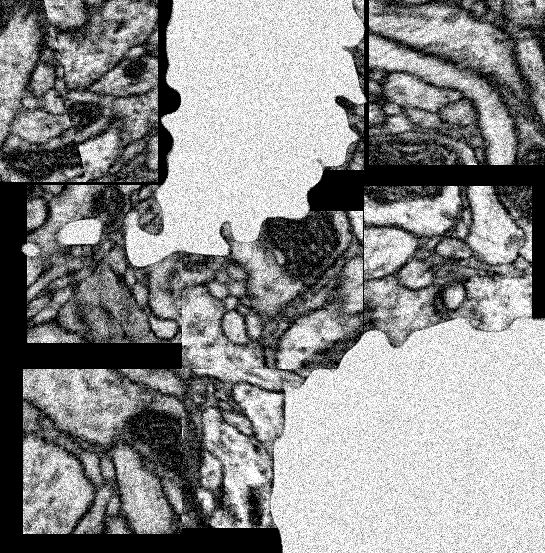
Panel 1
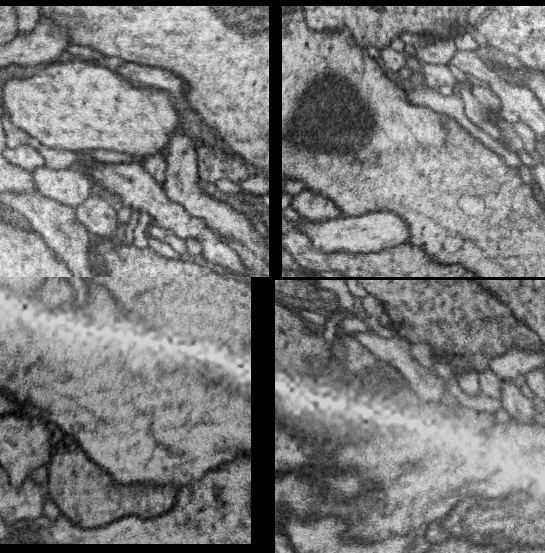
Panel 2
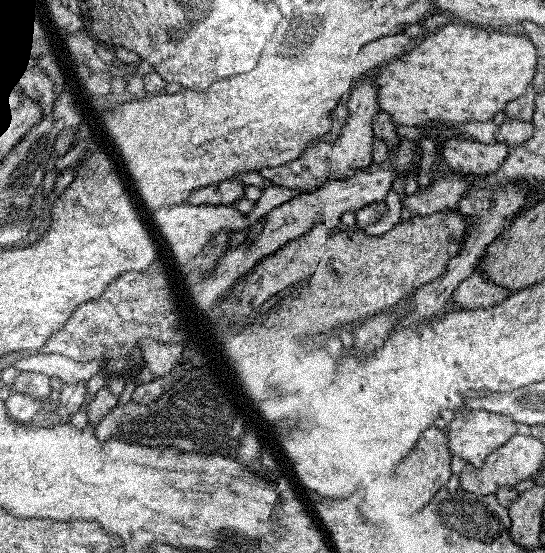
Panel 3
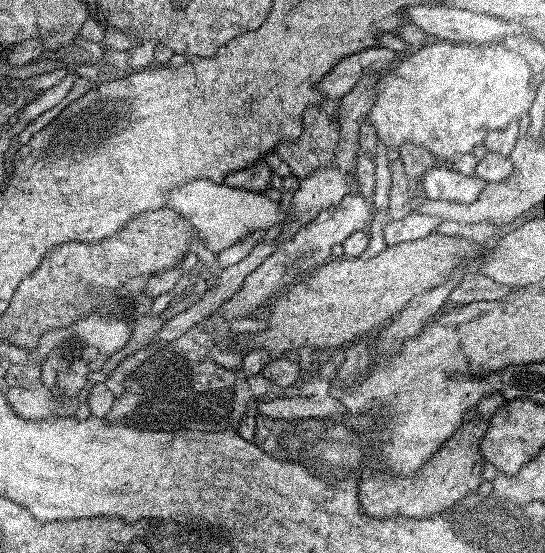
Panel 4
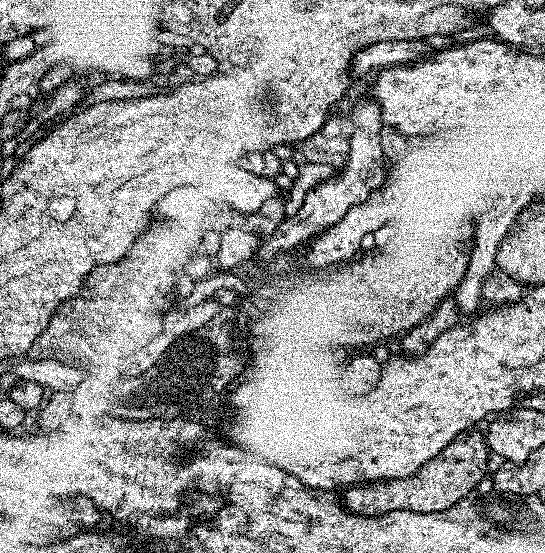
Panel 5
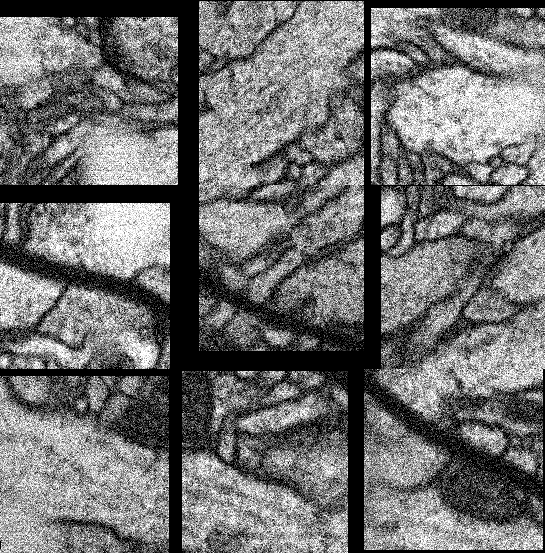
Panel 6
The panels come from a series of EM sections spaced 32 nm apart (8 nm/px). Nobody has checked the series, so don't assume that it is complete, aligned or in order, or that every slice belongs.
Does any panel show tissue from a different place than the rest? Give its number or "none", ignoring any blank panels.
1

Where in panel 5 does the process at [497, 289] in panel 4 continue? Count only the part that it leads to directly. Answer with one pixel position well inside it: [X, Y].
[500, 288]

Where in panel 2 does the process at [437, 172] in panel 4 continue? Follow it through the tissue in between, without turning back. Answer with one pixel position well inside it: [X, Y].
[67, 187]

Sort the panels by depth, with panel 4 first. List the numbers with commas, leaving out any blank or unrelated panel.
4, 6, 3, 5, 2

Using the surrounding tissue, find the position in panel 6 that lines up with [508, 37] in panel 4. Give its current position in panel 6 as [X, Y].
[526, 67]

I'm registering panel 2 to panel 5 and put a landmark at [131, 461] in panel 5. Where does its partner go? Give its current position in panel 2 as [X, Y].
[404, 481]

